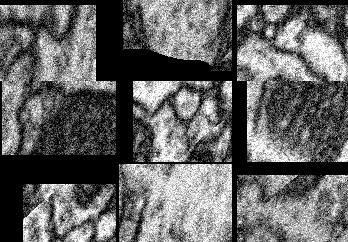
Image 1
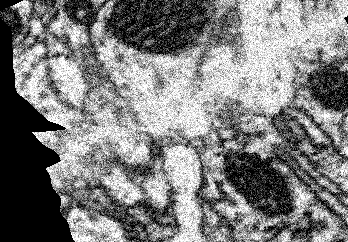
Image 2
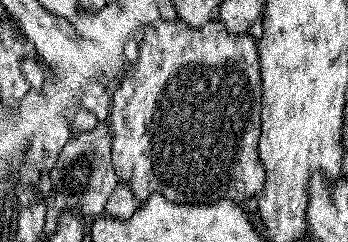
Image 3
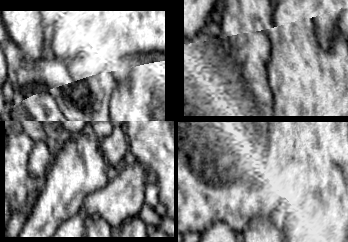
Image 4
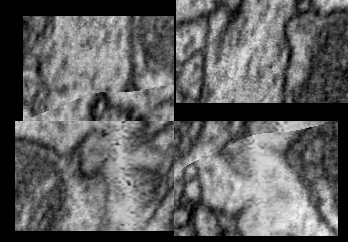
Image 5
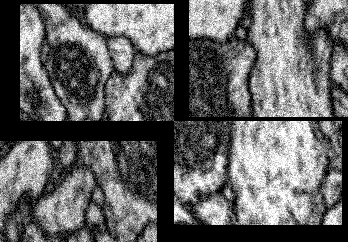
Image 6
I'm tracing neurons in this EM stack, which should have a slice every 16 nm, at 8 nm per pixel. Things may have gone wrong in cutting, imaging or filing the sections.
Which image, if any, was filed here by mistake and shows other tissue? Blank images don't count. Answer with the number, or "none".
2

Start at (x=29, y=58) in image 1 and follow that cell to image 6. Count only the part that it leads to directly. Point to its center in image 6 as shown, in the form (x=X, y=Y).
(x=345, y=107)

